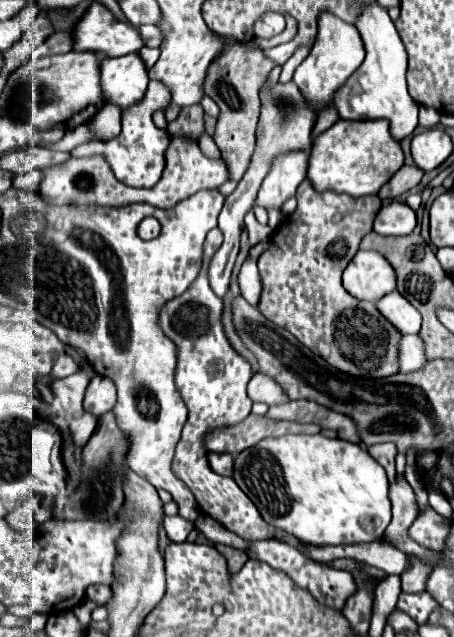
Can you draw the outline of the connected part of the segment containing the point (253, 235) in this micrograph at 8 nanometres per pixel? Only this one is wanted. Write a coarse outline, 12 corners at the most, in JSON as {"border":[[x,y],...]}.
{"border":[[252,211],[246,215],[250,247],[268,241],[272,229],[260,225]]}

